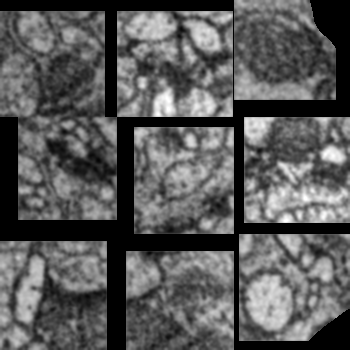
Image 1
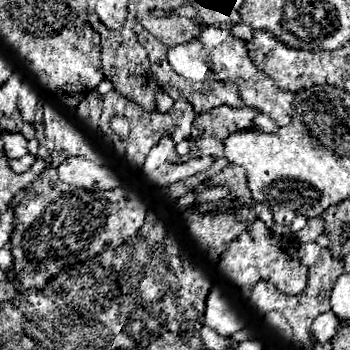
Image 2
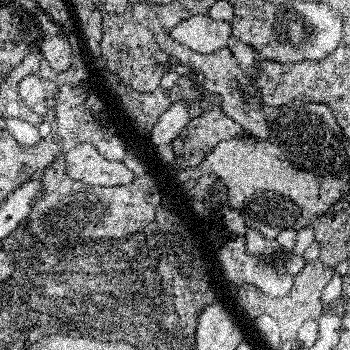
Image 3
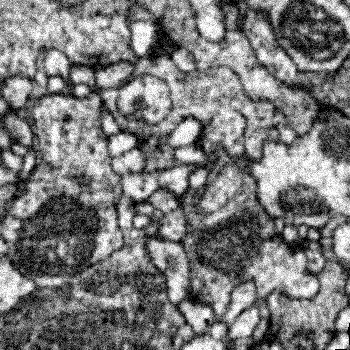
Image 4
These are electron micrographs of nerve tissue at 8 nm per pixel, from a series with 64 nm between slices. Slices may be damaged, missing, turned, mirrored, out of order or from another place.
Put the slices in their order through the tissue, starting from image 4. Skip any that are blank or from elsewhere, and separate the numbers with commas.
4, 2, 3, 1

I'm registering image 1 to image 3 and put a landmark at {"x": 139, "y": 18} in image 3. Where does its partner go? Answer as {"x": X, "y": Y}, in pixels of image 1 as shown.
{"x": 74, "y": 42}

